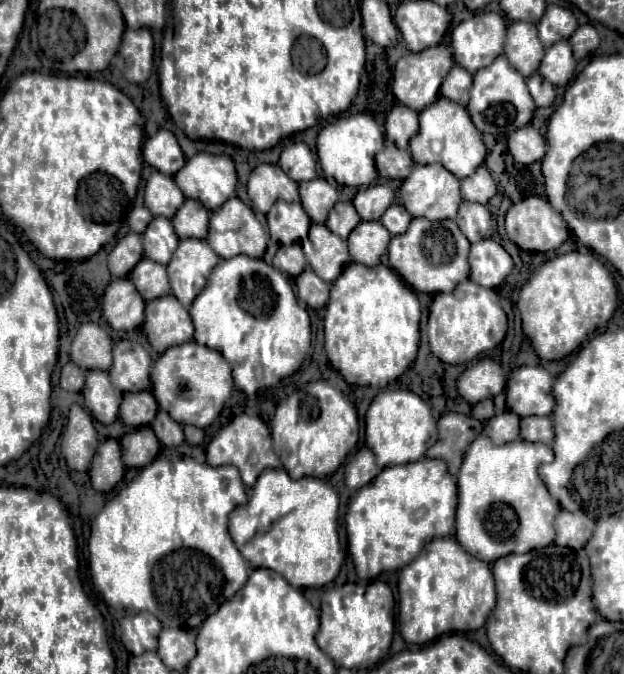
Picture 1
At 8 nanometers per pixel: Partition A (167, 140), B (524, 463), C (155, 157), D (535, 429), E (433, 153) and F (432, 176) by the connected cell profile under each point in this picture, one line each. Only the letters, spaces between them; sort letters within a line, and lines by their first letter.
A C
B
D
E
F

